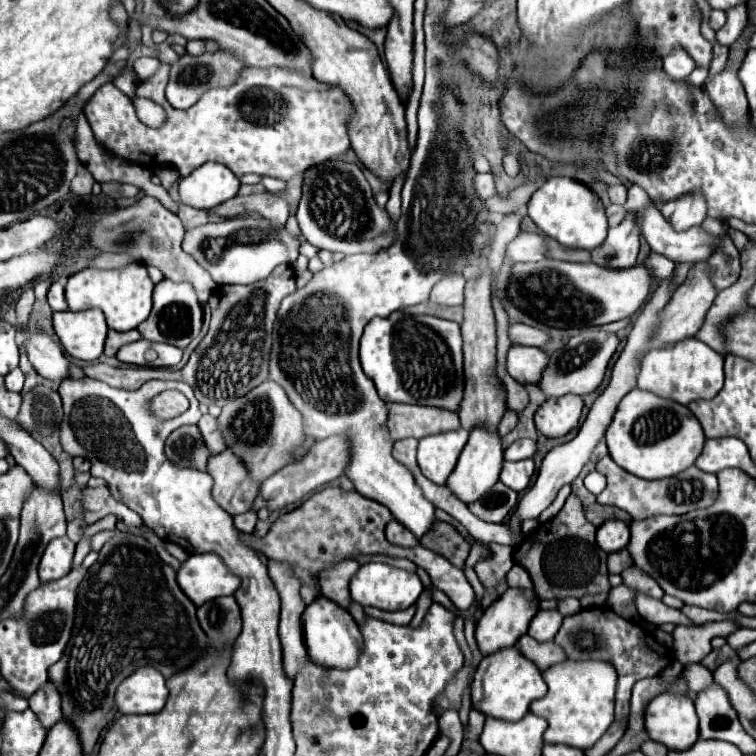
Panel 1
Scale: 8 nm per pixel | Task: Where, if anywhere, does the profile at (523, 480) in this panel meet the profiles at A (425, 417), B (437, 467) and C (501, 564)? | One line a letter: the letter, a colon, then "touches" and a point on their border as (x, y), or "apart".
A: apart
B: apart
C: apart

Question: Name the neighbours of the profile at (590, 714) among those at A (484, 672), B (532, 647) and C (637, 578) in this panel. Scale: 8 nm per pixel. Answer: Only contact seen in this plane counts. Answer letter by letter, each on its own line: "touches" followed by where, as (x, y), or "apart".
A: touches (543, 695)
B: touches (554, 664)
C: apart

